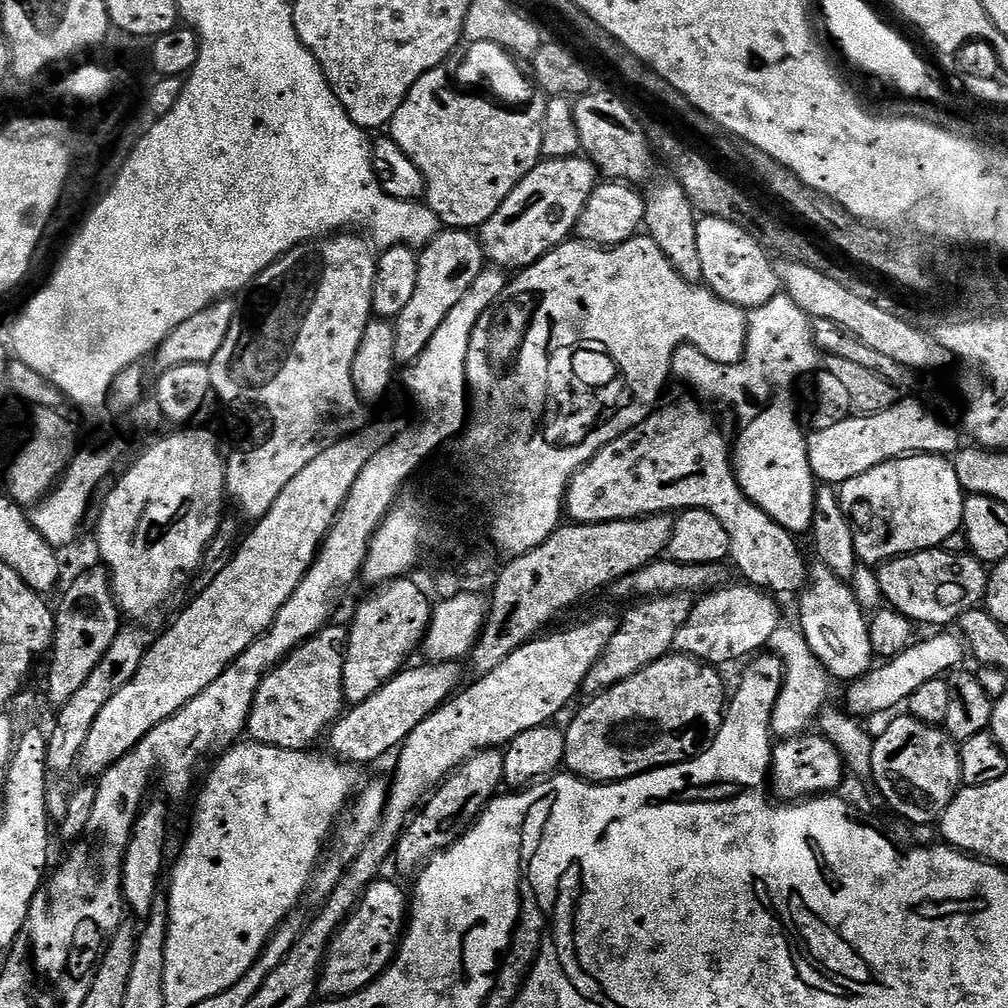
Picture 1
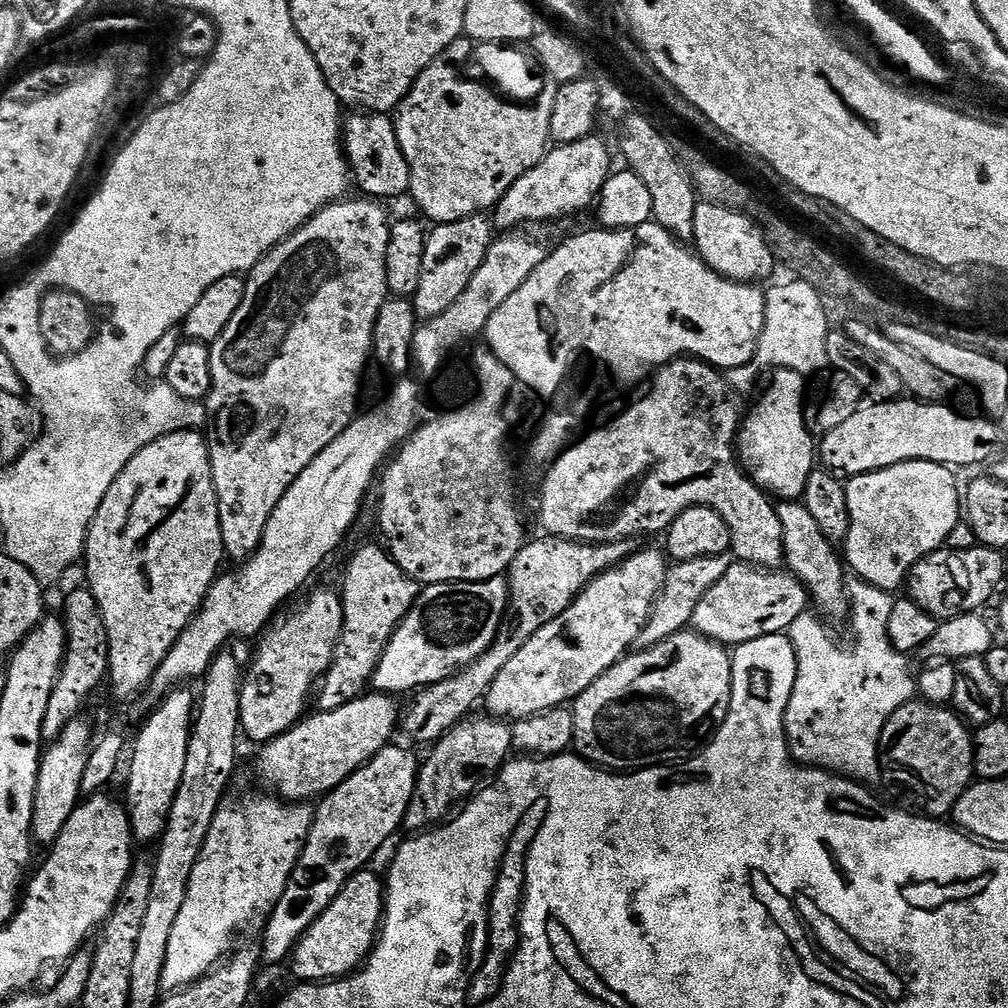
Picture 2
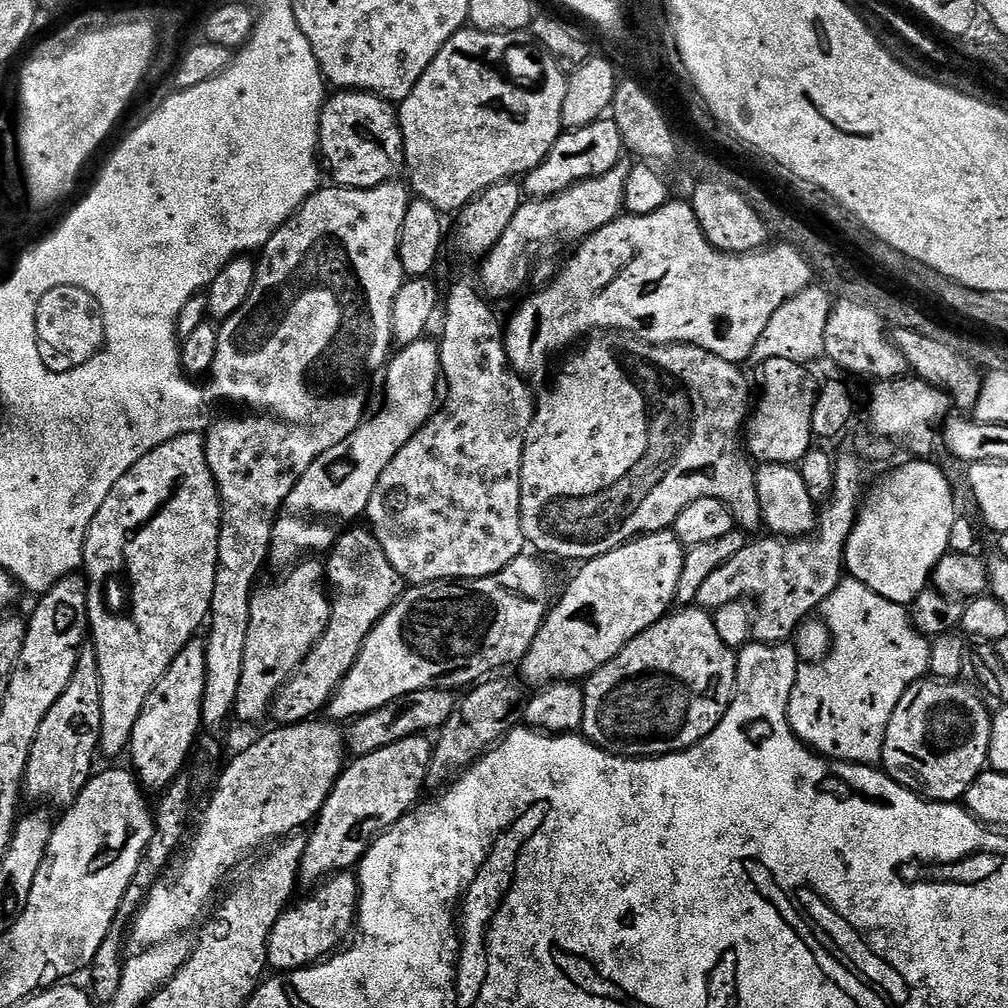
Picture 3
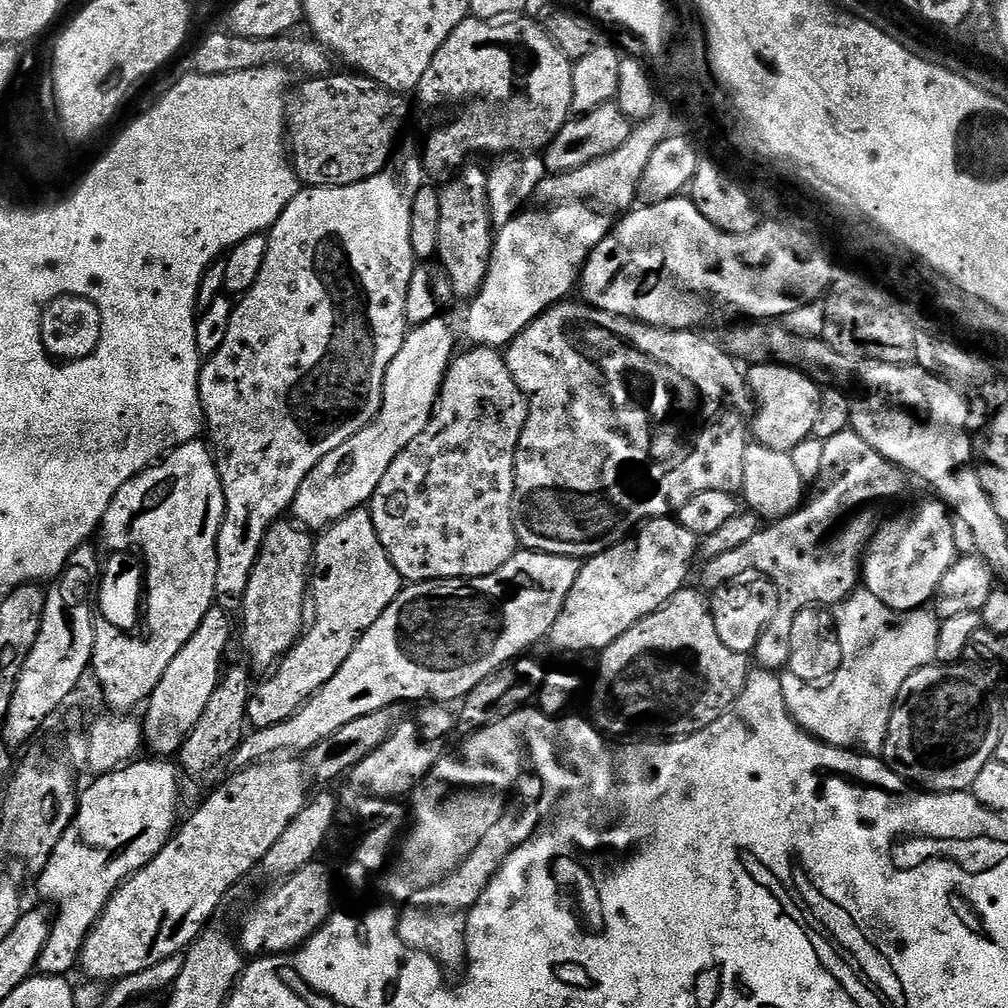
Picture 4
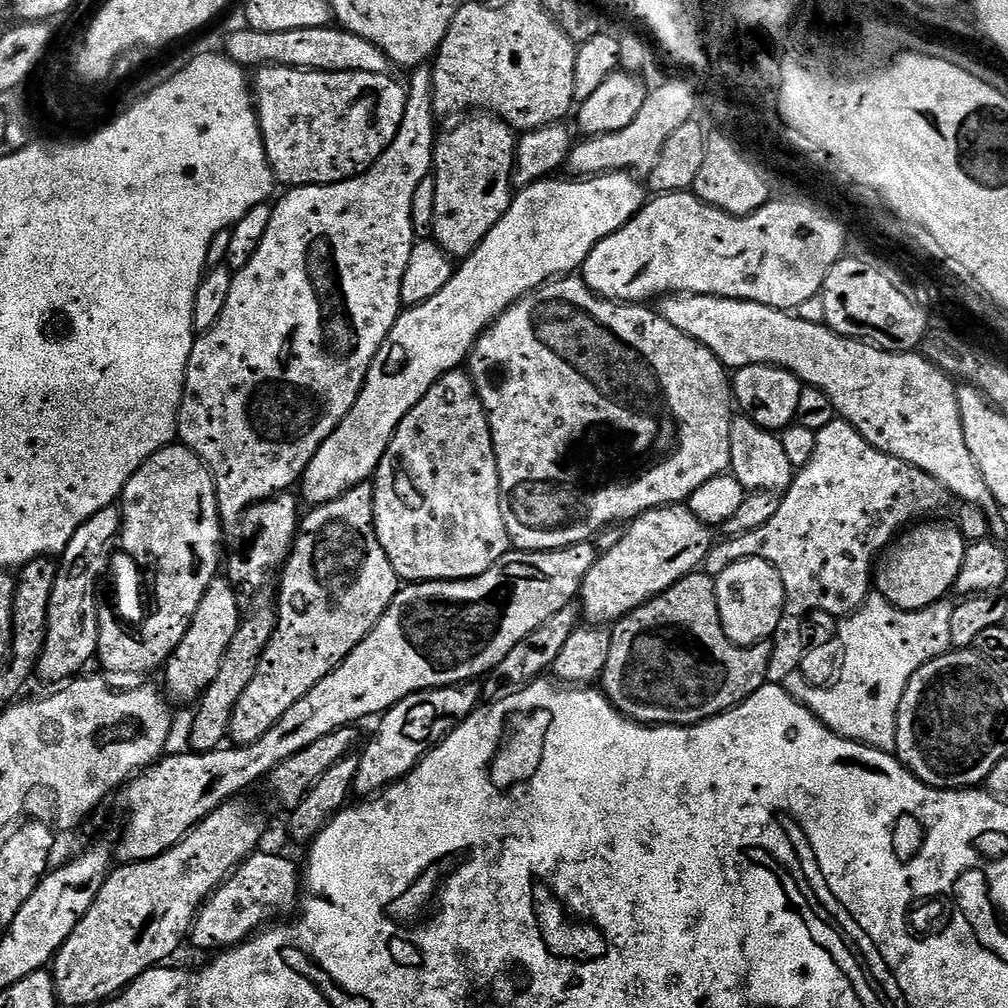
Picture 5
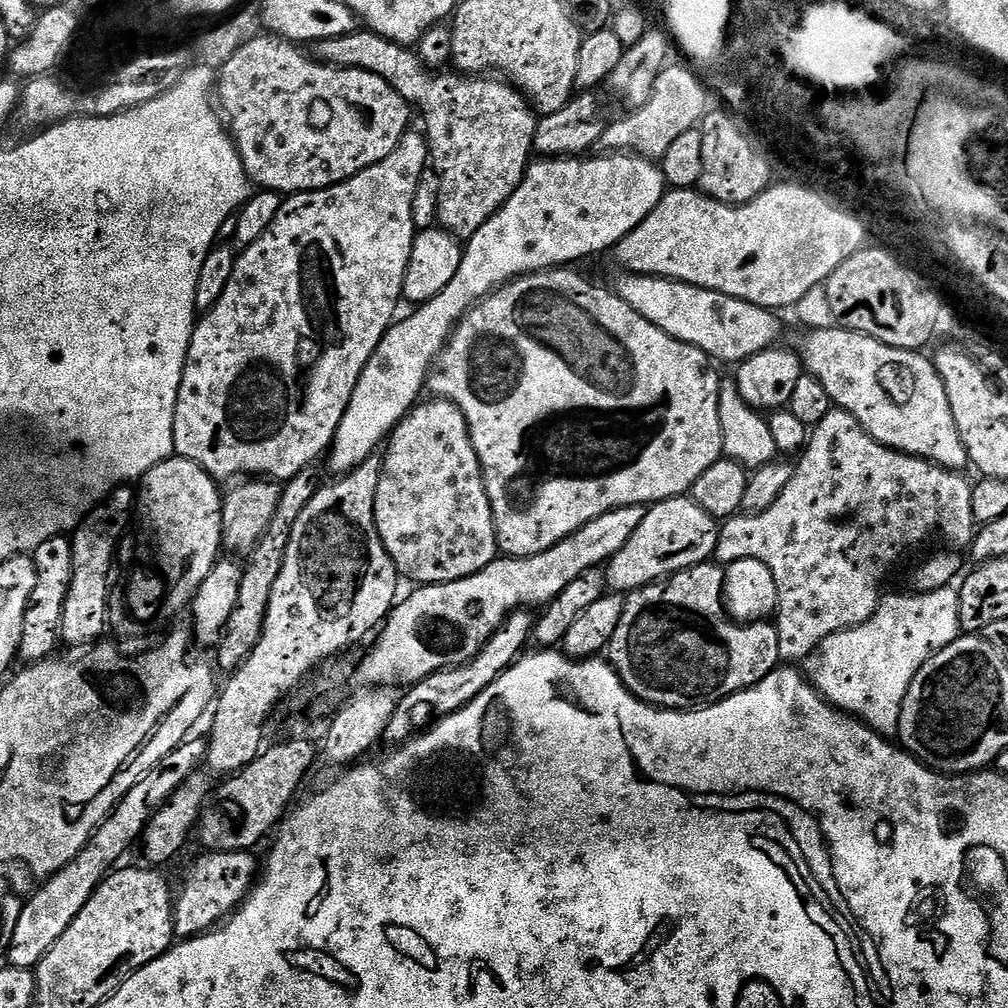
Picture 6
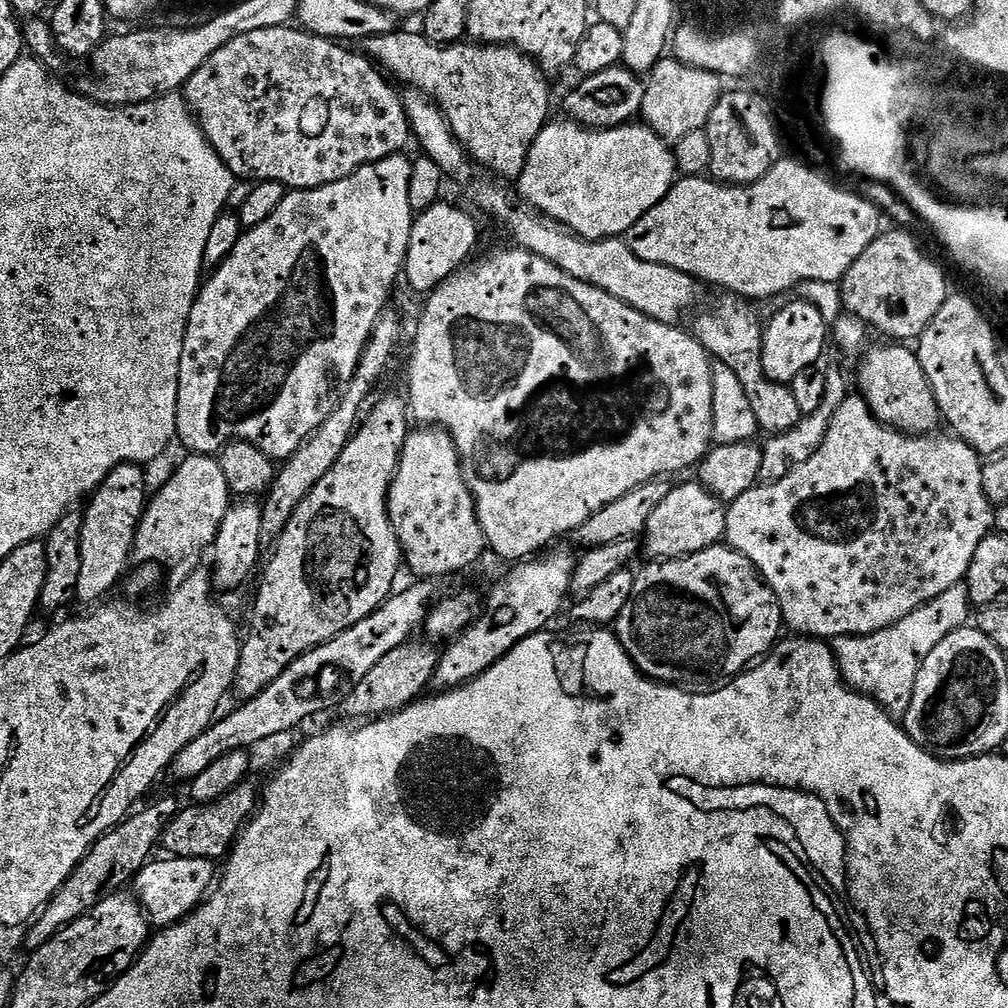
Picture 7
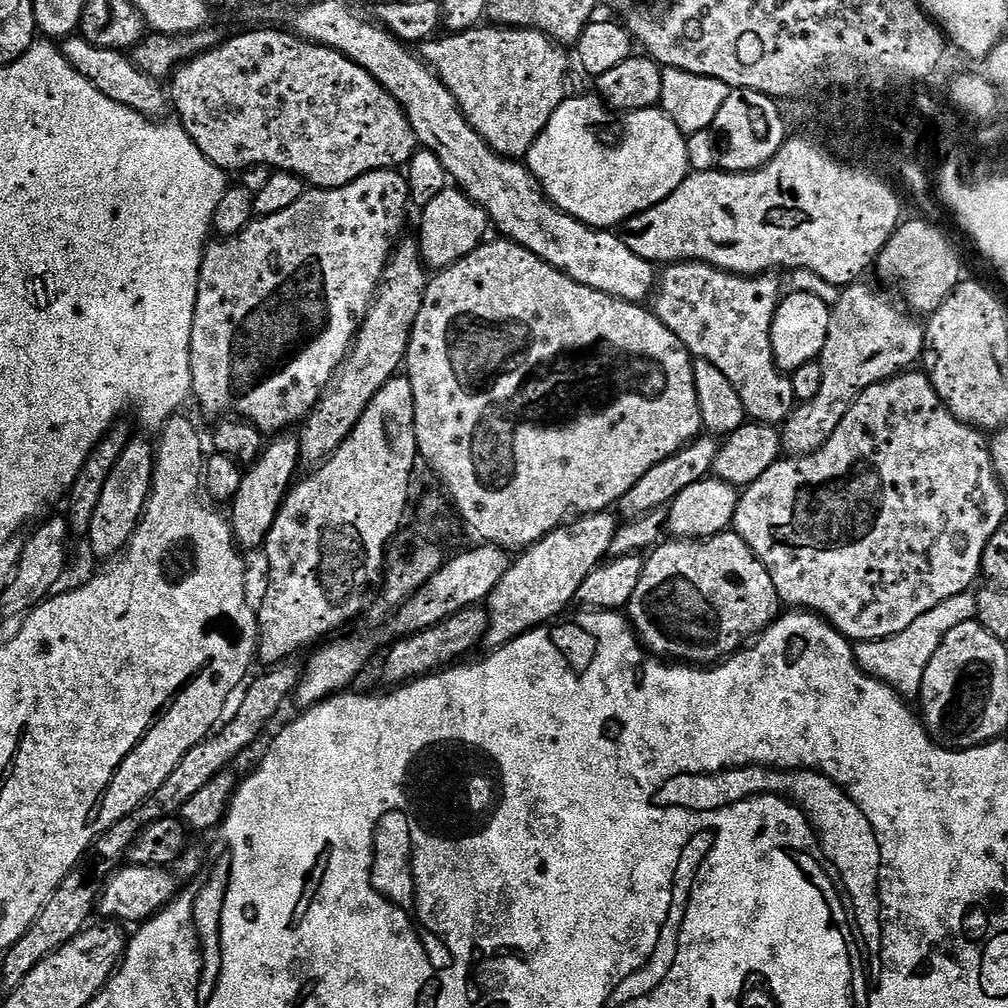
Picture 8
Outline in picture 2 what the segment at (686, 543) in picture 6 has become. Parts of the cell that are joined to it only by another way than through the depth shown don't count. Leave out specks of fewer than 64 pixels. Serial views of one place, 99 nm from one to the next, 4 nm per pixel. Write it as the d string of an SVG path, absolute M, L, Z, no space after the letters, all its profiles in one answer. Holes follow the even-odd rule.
M652 548L645 552L633 552L632 556L622 561L618 567L611 568L590 581L574 603L566 606L566 610L562 610L562 614L554 618L554 622L546 622L546 626L542 626L542 630L538 630L538 634L534 634L534 638L530 638L530 642L526 642L526 646L522 646L522 650L518 650L518 654L510 658L510 662L506 662L502 674L494 678L492 689L486 697L486 705L488 704L492 711L489 713L505 722L515 722L528 716L537 716L551 708L567 705L578 699L598 677L606 674L610 666L629 655L638 634L642 632L652 613L652 603L658 598L670 567L665 553L660 552L655 552Z

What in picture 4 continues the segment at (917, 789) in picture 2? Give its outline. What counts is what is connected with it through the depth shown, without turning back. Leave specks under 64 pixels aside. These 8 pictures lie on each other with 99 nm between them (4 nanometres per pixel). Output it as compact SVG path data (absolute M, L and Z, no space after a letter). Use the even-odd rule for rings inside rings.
M967 662L934 663L922 670L914 670L914 674L906 678L902 690L898 690L896 705L890 714L883 759L899 776L921 789L930 792L969 791L982 766L994 759L1002 730L1006 727L1004 708L999 698L992 681Z

